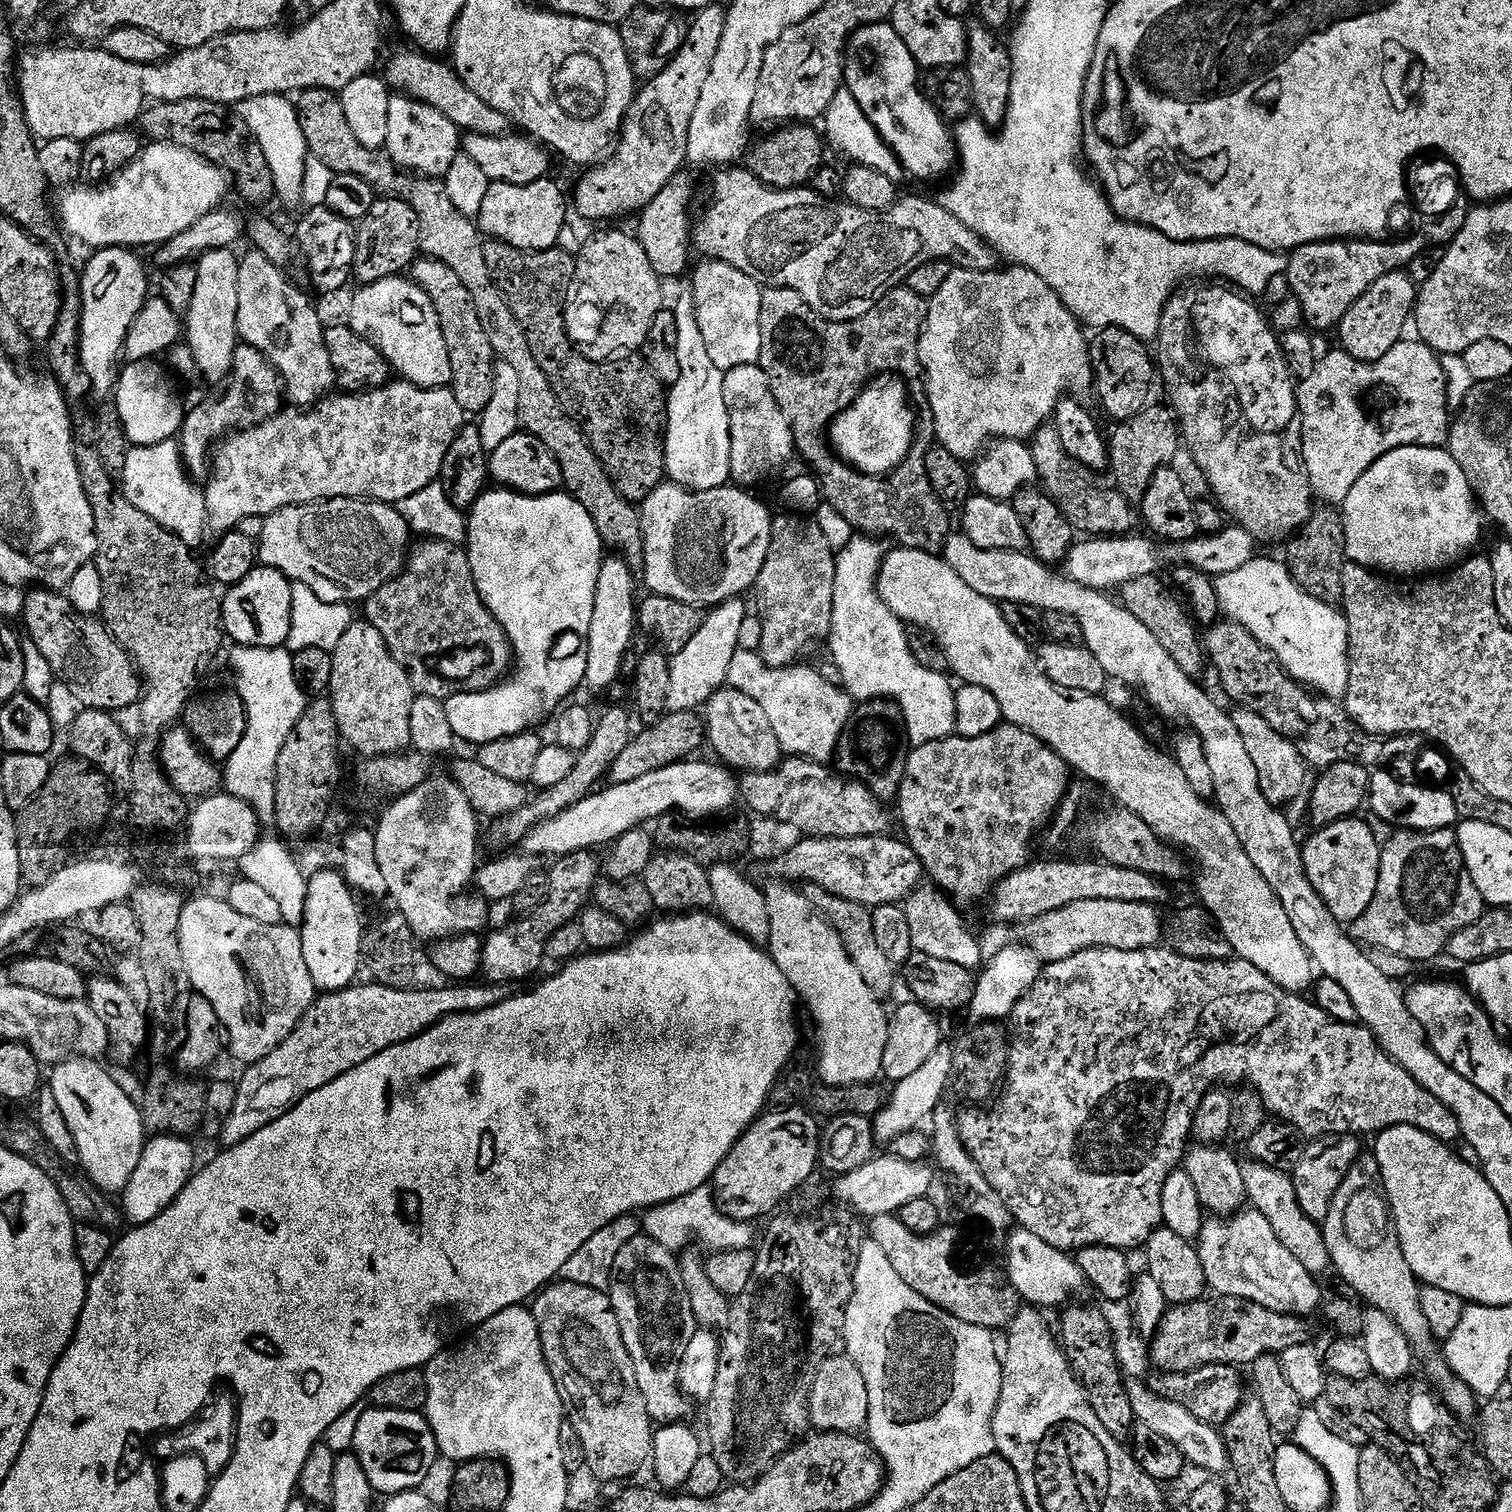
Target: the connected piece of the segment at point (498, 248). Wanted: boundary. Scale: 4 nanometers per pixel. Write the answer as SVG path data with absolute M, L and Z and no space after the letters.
M491 238L484 241L484 253L486 266L492 268L492 277L496 279L496 284L504 297L508 299L510 310L518 318L526 334L526 342L530 342L530 350L534 350L534 358L546 374L558 402L562 402L568 417L579 424L604 467L615 473L620 488L623 488L635 502L644 501L666 476L662 439L662 429L666 424L665 385L661 384L660 379L650 371L647 359L640 358L637 364L624 364L628 362L599 364L586 358L580 353L579 347L572 343L568 337L564 314L576 274L576 261L573 256L558 246L545 252L523 252L506 242Z

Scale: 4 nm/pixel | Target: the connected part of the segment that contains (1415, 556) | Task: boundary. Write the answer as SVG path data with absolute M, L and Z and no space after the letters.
M1402 446L1398 450L1390 450L1390 454L1378 458L1378 462L1374 462L1374 466L1370 466L1370 470L1366 470L1366 474L1362 474L1362 478L1358 478L1358 482L1354 482L1354 490L1350 490L1350 494L1344 500L1342 505L1344 551L1351 563L1360 564L1363 568L1371 568L1377 573L1387 574L1392 578L1424 578L1429 574L1440 574L1459 565L1475 549L1472 547L1480 540L1480 520L1482 521L1482 509L1476 496L1472 493L1470 482L1466 482L1466 474L1462 474L1462 466L1458 466L1458 462L1454 462L1447 447Z

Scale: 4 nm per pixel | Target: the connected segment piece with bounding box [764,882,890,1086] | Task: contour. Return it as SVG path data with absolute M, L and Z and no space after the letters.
M788 882L767 885L764 888L766 910L770 910L770 934L766 951L772 960L786 974L790 986L797 997L808 1007L812 1020L816 1023L816 1064L815 1071L819 1079L828 1086L854 1086L855 1084L871 1084L884 1071L884 1055L888 1041L889 1013L884 1013L881 997L876 996L862 982L862 974L858 974L858 966L846 954L846 946L842 938L830 926L830 922L815 906L804 897L799 887Z

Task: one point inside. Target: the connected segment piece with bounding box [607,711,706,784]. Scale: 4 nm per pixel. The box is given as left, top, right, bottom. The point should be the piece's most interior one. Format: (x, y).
(677, 736)

